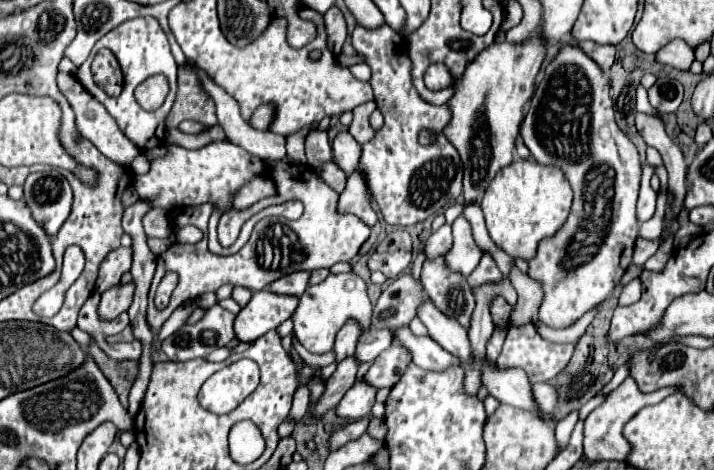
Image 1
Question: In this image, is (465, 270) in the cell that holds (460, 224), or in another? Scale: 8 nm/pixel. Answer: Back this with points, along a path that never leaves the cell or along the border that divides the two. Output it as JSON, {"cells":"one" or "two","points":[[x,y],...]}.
{"cells":"one","points":[[460,247]]}

